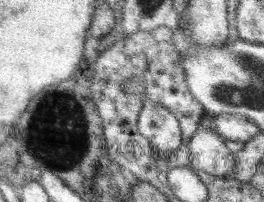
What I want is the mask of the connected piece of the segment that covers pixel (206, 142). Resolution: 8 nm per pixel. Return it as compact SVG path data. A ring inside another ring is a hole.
M199 126L188 146L191 168L197 168L217 177L229 176L235 170L235 153L224 144L225 139L214 130Z

